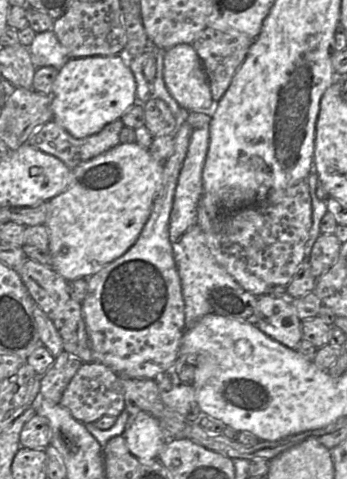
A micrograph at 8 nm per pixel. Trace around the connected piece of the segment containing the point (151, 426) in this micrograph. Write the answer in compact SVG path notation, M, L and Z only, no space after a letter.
M145 412L130 415L123 436L129 451L140 462L158 460L159 453L167 442L167 434L159 421Z

